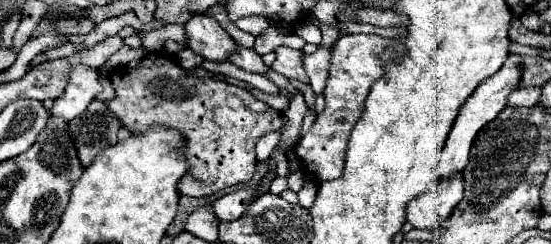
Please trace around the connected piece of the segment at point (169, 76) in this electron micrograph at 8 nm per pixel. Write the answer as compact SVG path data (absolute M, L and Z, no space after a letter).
M149 53L137 65L113 71L115 99L107 101L107 107L135 135L163 125L173 127L187 139L183 153L189 169L177 183L179 193L205 197L225 187L247 183L257 165L255 143L265 133L281 129L283 119L269 115L269 105L257 101L243 87L185 75L177 61L165 53Z

